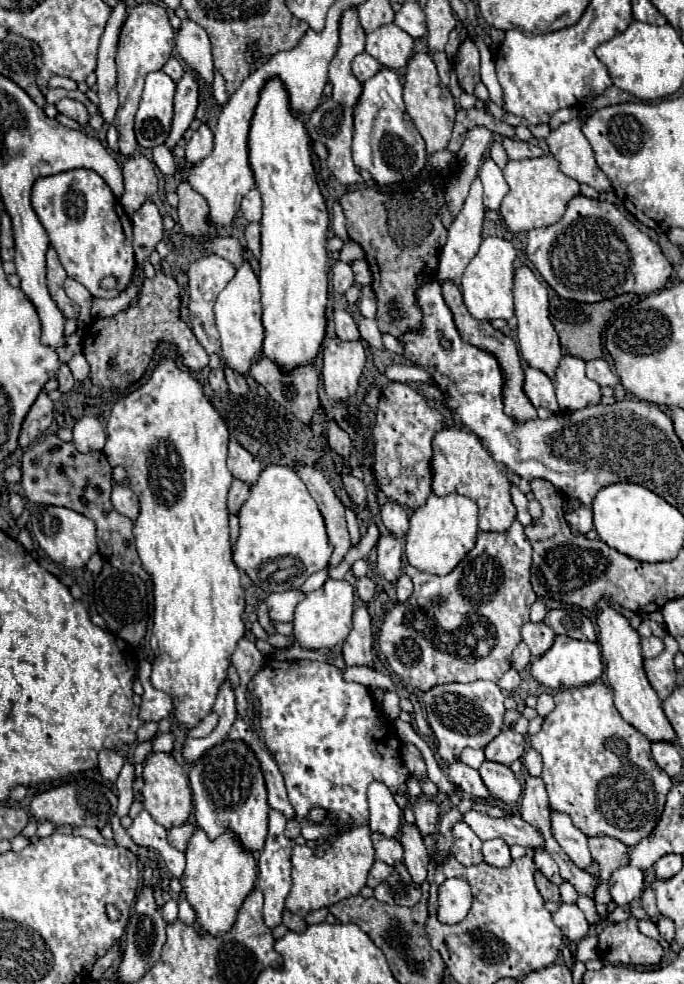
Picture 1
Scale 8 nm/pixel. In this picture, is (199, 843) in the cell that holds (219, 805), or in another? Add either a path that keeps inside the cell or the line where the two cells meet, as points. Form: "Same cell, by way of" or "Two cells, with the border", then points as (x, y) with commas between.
Two cells, with the border (196, 825), (203, 829), (211, 840), (216, 839), (218, 835), (226, 831), (232, 831), (232, 833), (238, 836), (244, 849), (253, 852)

